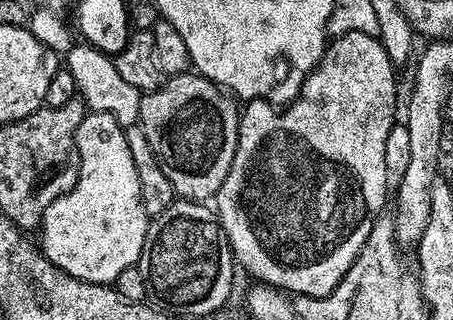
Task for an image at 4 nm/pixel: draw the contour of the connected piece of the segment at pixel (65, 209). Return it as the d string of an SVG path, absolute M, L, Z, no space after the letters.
M86 112L85 118L79 123L76 131L77 146L79 147L79 159L81 166L79 167L79 179L75 183L75 187L69 193L64 193L59 199L55 199L55 203L51 203L51 207L45 209L45 215L41 219L39 226L39 234L41 233L41 241L39 240L39 248L45 254L47 260L55 263L55 267L59 267L63 271L67 271L73 277L78 277L84 281L90 281L96 285L109 285L116 282L119 271L127 271L127 267L137 265L141 260L141 252L143 251L143 243L145 236L149 230L149 222L151 218L145 213L145 208L141 202L141 192L139 191L139 171L135 171L135 159L131 157L131 147L127 147L127 139L125 138L125 129L111 115L106 113Z

